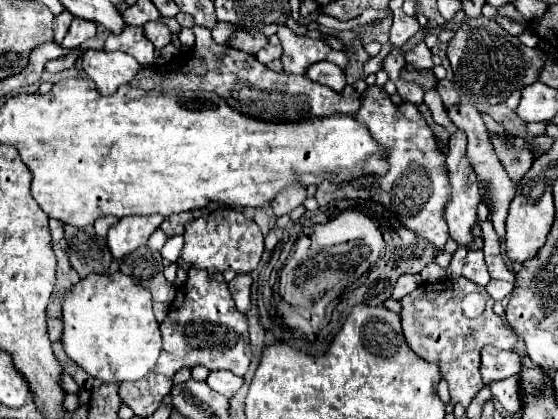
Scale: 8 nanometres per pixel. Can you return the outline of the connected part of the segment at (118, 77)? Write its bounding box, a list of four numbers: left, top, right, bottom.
[81,48,141,96]

